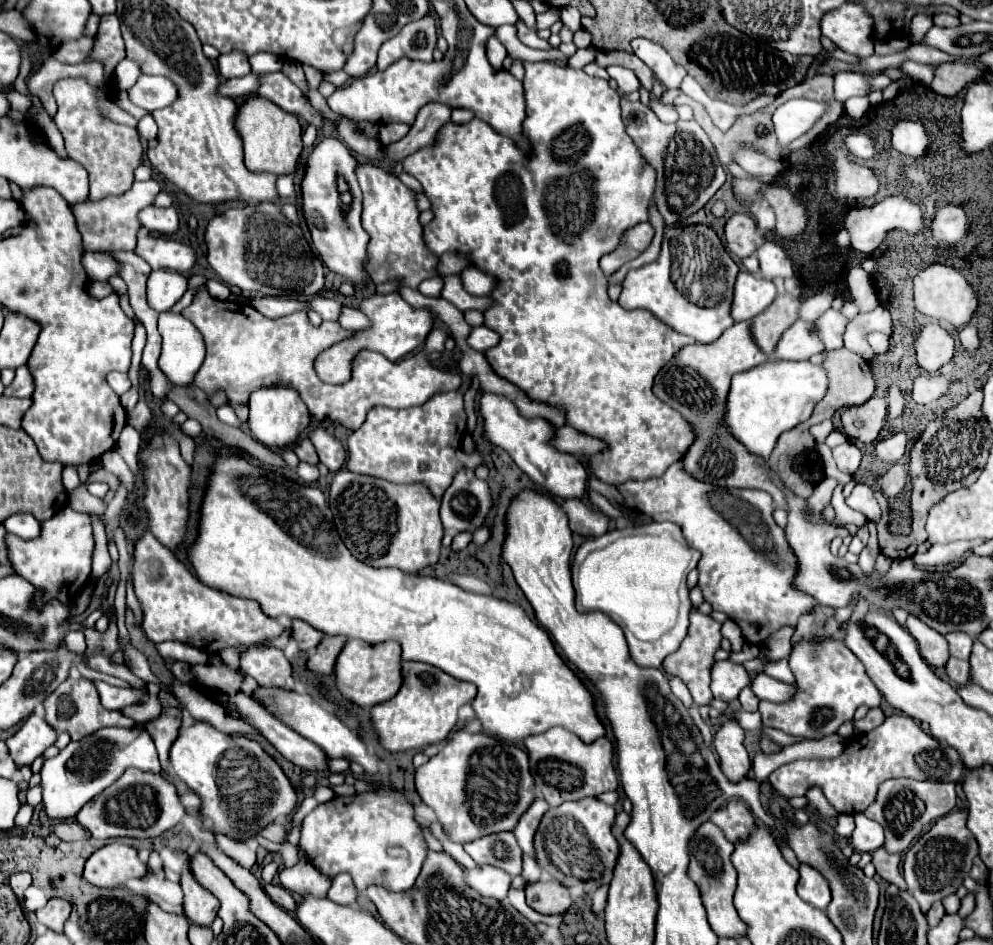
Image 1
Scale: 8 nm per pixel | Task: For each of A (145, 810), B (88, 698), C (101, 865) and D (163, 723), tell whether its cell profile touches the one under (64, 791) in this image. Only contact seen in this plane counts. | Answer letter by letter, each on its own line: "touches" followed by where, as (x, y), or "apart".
A: touches (114, 782)
B: touches (102, 728)
C: apart
D: touches (154, 744)

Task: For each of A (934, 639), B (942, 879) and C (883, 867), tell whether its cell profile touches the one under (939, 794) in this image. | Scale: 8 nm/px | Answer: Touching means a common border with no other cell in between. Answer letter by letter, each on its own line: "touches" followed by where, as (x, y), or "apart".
A: apart
B: touches (929, 826)
C: touches (889, 851)

